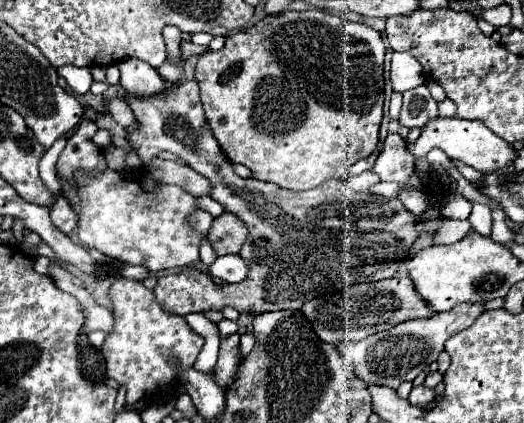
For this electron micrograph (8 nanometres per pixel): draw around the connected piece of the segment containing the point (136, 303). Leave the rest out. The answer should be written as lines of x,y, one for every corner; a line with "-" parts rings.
119,279
113,283
109,295
115,305
115,329
101,347
107,361
107,375
127,387
129,405
153,393
159,393
161,397
173,395
169,383
177,381
177,369
169,363
169,357
179,357
183,369
187,369
195,363
205,339
195,333
183,317
159,307
153,299
153,291
141,281

